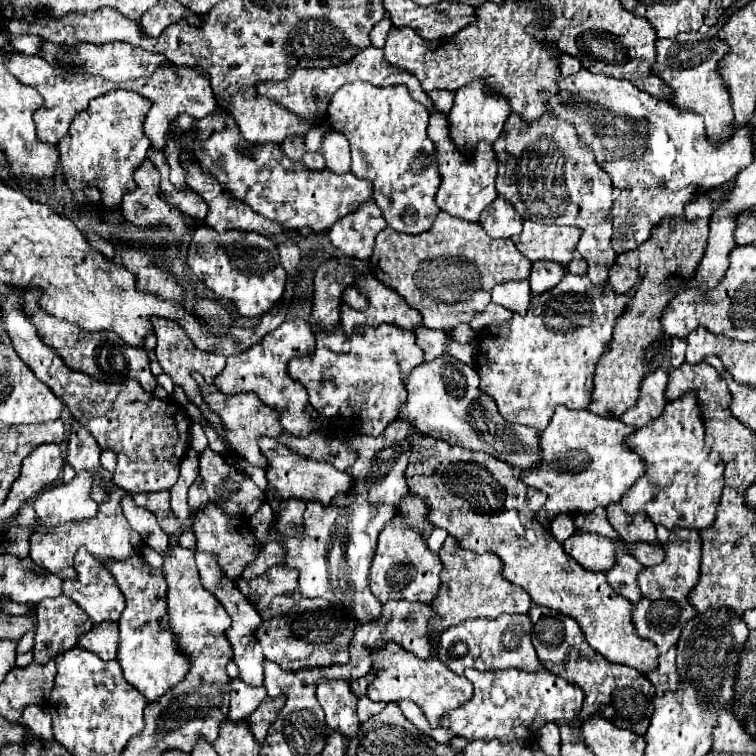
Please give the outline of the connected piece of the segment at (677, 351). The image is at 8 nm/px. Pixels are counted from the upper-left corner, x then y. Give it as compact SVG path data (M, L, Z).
M673 338L673 348L671 348L671 364L673 368L679 368L685 362L685 340Z

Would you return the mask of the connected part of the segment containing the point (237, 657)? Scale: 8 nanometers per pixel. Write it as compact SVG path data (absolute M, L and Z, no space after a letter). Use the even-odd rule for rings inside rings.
M195 552L195 560L197 560L197 568L199 568L199 574L201 574L201 582L207 590L211 590L219 602L225 606L227 614L231 616L233 624L231 628L227 630L227 638L233 646L233 662L239 666L239 680L251 684L251 686L263 686L263 652L261 652L261 646L255 638L255 630L259 630L261 626L261 616L257 612L257 608L251 604L251 600L247 600L239 588L235 586L233 580L229 580L221 570L219 570L219 564L217 564L217 558L213 554L203 554L203 552Z

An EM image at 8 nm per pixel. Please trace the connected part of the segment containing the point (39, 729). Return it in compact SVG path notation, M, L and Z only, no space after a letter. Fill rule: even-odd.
M27 706L21 718L21 724L25 724L37 738L53 740L53 730L51 730L51 714L43 706Z

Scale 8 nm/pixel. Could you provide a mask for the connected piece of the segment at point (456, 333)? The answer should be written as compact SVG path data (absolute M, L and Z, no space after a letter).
M459 324L459 326L453 330L453 340L459 342L459 344L467 344L467 342L471 342L473 334L475 334L475 332L469 328L469 324Z

